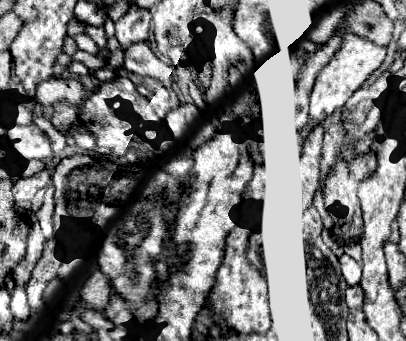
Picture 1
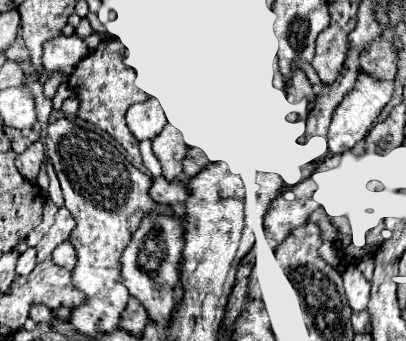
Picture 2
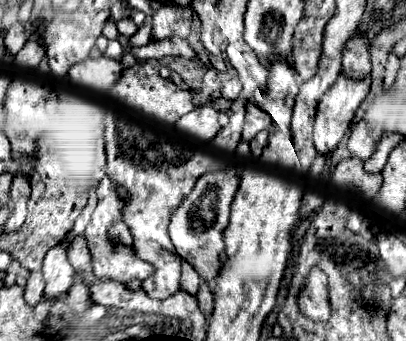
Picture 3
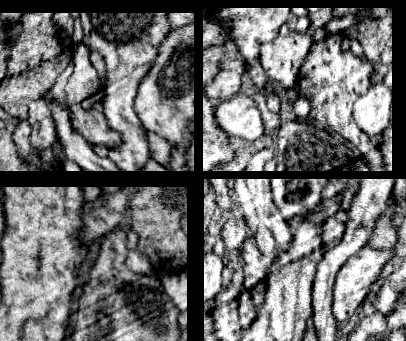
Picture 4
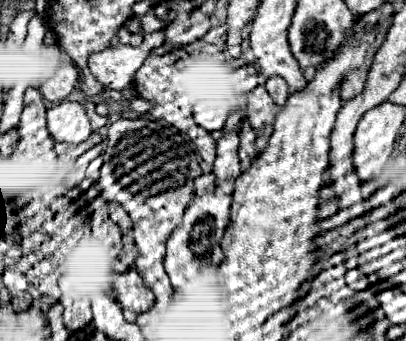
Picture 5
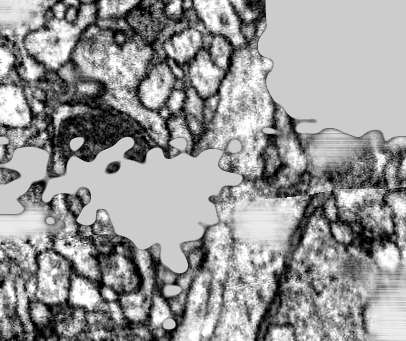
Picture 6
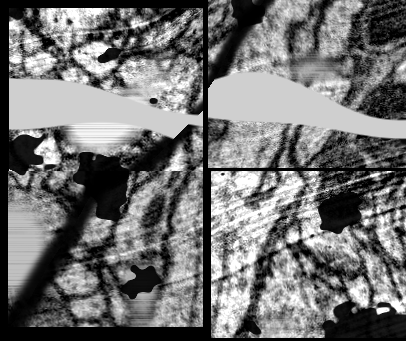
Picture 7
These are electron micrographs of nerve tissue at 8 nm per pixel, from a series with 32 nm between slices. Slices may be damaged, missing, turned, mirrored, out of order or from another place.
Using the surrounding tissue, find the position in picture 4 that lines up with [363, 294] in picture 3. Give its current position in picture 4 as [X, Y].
[152, 329]

